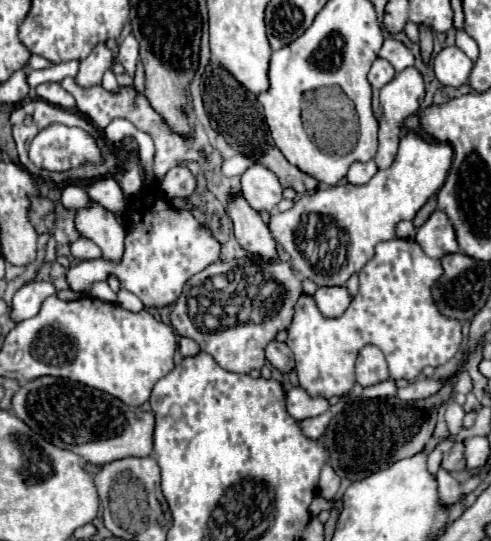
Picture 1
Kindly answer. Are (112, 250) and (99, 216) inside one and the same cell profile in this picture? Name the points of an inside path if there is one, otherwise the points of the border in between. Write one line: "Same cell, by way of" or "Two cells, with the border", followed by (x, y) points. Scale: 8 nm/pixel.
Same cell, by way of (115, 240)

